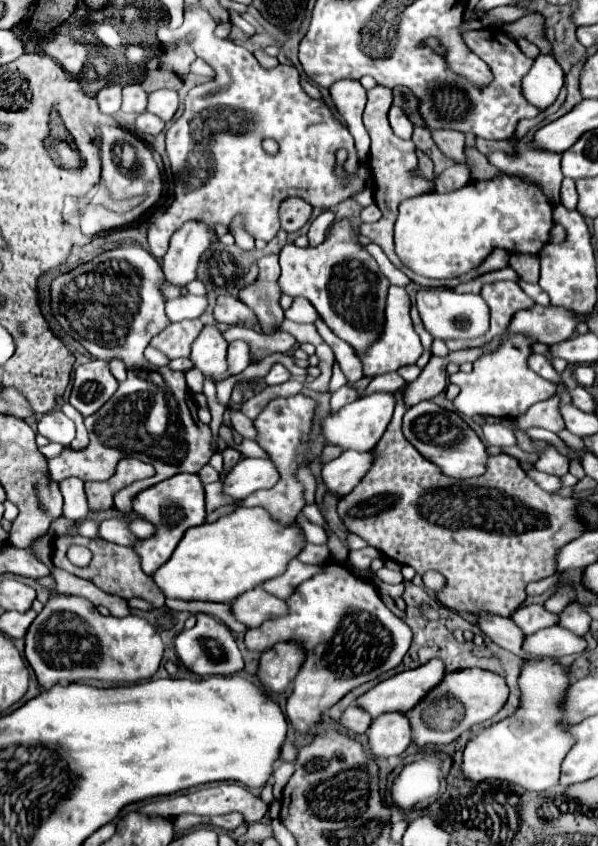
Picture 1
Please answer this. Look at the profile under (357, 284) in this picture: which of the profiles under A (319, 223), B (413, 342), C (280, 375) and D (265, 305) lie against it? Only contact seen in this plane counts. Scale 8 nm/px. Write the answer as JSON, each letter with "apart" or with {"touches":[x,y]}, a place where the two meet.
{"A":{"touches":[324,238]},"B":{"touches":[382,324]},"C":"apart","D":{"touches":[278,276]}}

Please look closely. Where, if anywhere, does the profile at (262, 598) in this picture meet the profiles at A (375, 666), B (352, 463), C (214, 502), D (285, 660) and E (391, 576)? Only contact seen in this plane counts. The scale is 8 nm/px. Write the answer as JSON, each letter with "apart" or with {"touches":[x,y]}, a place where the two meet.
{"A":{"touches":[272,617]},"B":"apart","C":"apart","D":"apart","E":"apart"}

